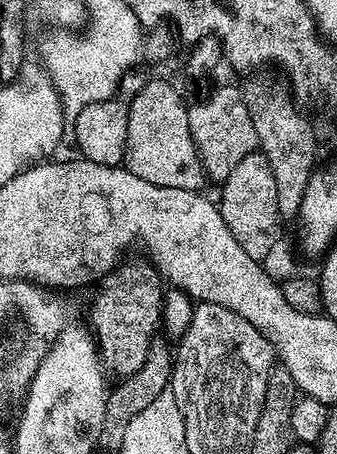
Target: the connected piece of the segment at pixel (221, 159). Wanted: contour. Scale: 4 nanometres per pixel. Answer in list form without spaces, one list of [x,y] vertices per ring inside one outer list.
[[[222,84],[214,88],[203,100],[191,103],[186,113],[190,119],[190,133],[198,151],[202,168],[206,171],[207,181],[221,182],[236,170],[236,165],[248,154],[258,148],[256,126],[252,126],[250,108],[241,87],[233,88],[230,84]]]

